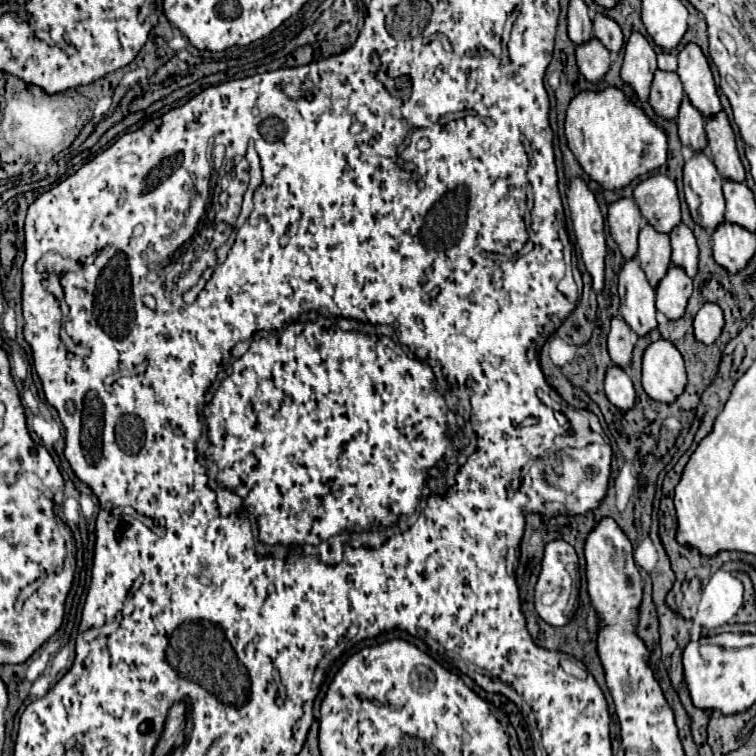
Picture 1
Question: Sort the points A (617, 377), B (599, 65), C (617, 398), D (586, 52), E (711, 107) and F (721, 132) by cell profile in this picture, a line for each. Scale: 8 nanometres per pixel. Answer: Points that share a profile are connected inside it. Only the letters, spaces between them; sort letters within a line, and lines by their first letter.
A C
B D
E
F

